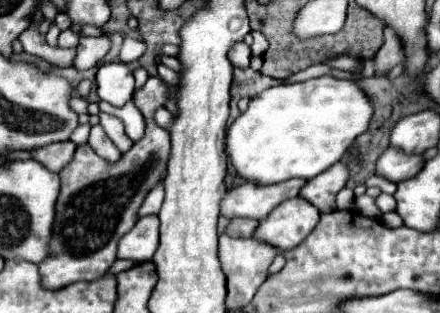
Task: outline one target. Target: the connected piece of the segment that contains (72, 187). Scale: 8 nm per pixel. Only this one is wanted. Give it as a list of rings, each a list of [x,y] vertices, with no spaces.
[[[150,77],[146,85],[134,93],[134,103],[144,107],[146,135],[132,145],[124,157],[108,165],[98,157],[88,143],[78,145],[74,159],[60,171],[60,197],[56,201],[56,221],[52,227],[52,241],[48,243],[48,257],[40,261],[42,289],[58,291],[76,281],[94,281],[102,277],[116,261],[116,245],[136,223],[136,211],[142,205],[148,191],[158,183],[166,171],[170,155],[170,133],[160,129],[152,113],[166,101],[166,83],[158,77]]]

